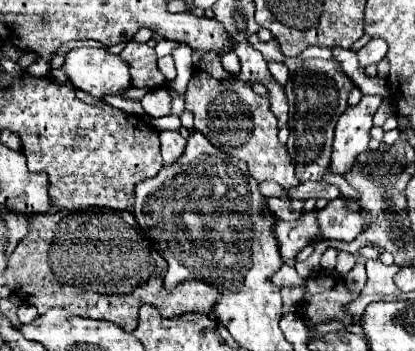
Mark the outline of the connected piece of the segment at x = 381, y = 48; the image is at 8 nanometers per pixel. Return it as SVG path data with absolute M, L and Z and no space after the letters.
M371 38L369 44L357 52L359 66L367 68L371 64L377 64L381 58L385 58L385 52L387 52L387 44L381 38Z

